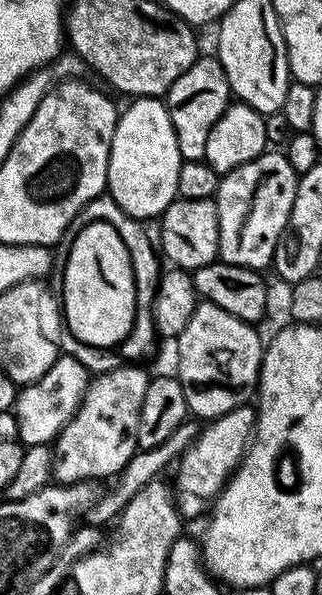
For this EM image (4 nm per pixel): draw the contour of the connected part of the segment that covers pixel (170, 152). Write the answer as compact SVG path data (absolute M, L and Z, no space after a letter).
M136 97L128 108L119 112L112 138L110 161L108 162L107 194L128 215L141 221L155 220L163 215L164 210L178 198L178 169L181 165L180 150L174 133L174 125L170 121L168 104L160 97Z

